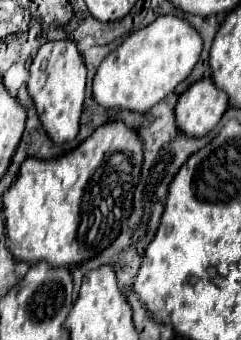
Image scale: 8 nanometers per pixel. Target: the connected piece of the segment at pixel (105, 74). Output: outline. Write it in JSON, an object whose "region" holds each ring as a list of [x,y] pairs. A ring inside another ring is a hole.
{"region":[[[158,16],[146,28],[132,32],[104,58],[94,76],[92,96],[104,108],[148,112],[192,72],[200,52],[202,38],[188,22],[178,16]]]}

